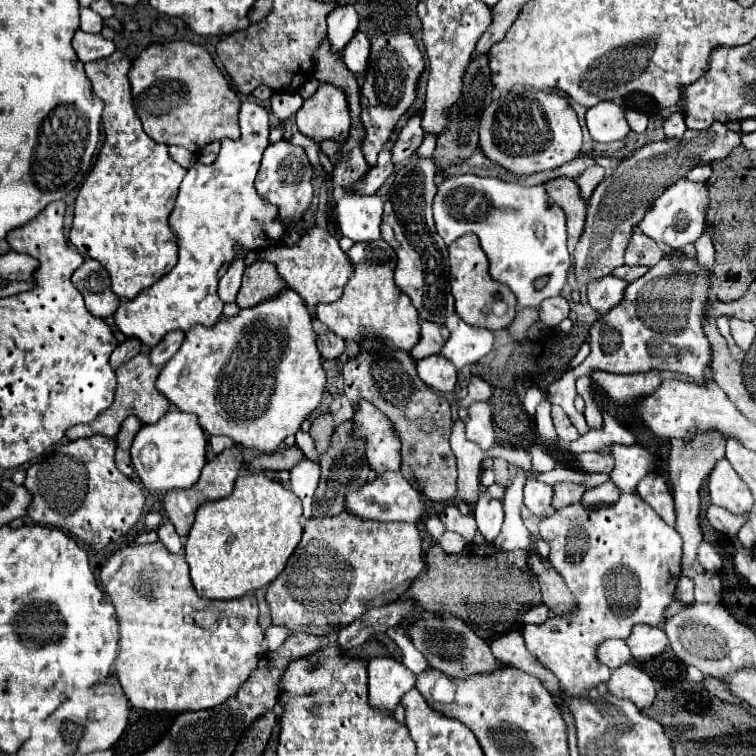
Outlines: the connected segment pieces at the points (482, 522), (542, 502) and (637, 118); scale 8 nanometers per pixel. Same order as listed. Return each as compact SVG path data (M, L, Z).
M481 493L477 499L477 505L473 507L473 515L477 519L481 535L489 543L493 543L503 525L503 503L499 499L489 497L487 493Z
M533 477L527 479L525 483L525 505L527 509L537 515L543 517L551 511L551 499L553 499L553 487L547 483L541 483Z
M627 111L627 121L635 133L643 133L647 129L649 117L645 113L639 113L639 111Z

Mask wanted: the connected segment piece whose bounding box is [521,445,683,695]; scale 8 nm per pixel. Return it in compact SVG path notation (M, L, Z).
M615 445L611 453L615 457L615 469L611 473L611 479L623 491L621 499L615 505L589 507L583 503L575 503L567 505L565 509L557 509L549 517L539 521L539 537L551 547L549 561L565 579L569 591L577 597L579 605L569 615L551 617L543 625L525 625L521 633L525 637L529 653L541 665L553 671L553 675L561 683L561 689L569 695L583 695L587 689L599 687L611 677L611 669L599 663L595 657L597 645L609 637L627 639L633 625L637 623L659 625L663 621L665 609L671 605L671 601L675 601L675 583L681 575L681 535L673 527L669 527L637 493L633 493L637 483L649 473L649 465L653 459L651 453L639 445Z

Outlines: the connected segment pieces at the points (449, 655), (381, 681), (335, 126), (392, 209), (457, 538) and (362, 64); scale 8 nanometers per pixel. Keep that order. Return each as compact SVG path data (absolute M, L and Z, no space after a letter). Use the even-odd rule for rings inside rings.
M459 617L421 619L413 627L409 627L409 637L413 645L425 655L429 665L451 679L465 679L477 673L493 673L503 667L491 653L489 645L471 627L467 627Z
M373 657L369 661L369 703L381 711L393 711L401 697L415 687L415 673L393 657Z
M321 83L319 89L303 101L295 117L299 131L313 137L317 143L325 139L345 141L349 137L349 105L345 91L341 91L337 85Z
M417 153L411 157L411 163L393 175L385 213L381 223L381 237L395 249L397 267L395 267L395 285L407 293L417 307L421 319L445 325L447 317L455 313L453 295L449 287L449 257L447 245L439 237L431 203L435 197L435 165L429 159L421 159Z
M447 531L439 541L437 541L447 553L459 553L463 547L465 547L465 541L461 535L453 533L453 531Z
M357 31L353 35L353 41L349 41L349 45L345 45L345 53L343 53L343 61L349 67L349 71L353 73L363 73L367 67L367 59L369 59L369 39L365 33Z

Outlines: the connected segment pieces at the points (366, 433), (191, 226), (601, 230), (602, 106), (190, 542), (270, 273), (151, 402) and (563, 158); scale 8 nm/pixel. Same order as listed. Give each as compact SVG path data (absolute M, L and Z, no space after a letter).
M359 401L351 417L351 435L365 441L365 455L369 467L381 477L385 471L399 471L401 467L401 439L391 421L369 401Z
M243 101L239 109L239 125L241 125L241 137L235 141L223 139L215 163L211 165L195 163L187 171L177 195L175 209L169 215L169 227L177 237L177 245L179 245L179 261L167 275L163 275L149 289L141 291L135 299L123 301L119 305L115 313L115 323L121 329L121 333L125 333L125 337L137 337L143 345L155 347L171 331L187 333L193 325L213 327L223 313L223 303L217 297L217 281L219 281L217 273L221 265L233 261L235 247L241 245L245 251L259 251L283 239L285 227L281 225L279 209L269 201L265 201L255 189L255 175L259 171L261 155L265 151L265 145L269 145L269 113L253 101Z
M713 123L707 131L687 129L681 139L651 141L635 149L631 155L625 155L621 165L607 173L607 177L597 185L591 199L587 201L585 229L573 255L577 279L591 283L623 265L623 253L631 239L633 227L637 227L651 201L655 201L669 185L673 185L673 181L685 177L683 173L693 169L697 163L713 163L717 159L725 159L731 149L739 147L739 143L739 133L729 131L723 123Z
M601 101L587 109L587 129L599 143L619 141L631 131L625 121L623 107L615 105L613 101Z
M263 473L239 475L235 489L221 501L211 501L197 511L195 525L191 527L185 543L185 557L191 569L191 583L195 591L205 599L237 599L245 593L253 593L259 587L267 587L285 569L287 559L301 541L301 499L283 483L265 477Z
M255 261L253 265L245 267L245 277L241 291L237 295L237 305L241 309L249 309L253 305L259 305L259 301L267 301L279 291L285 289L283 279L277 275L277 269L273 263Z
M139 353L133 361L121 365L117 371L115 371L115 377L117 377L117 389L115 389L115 399L113 399L113 405L97 415L95 421L91 423L85 423L85 425L73 425L65 431L65 437L69 441L73 439L81 439L81 437L93 437L93 435L105 435L105 437L115 437L119 433L119 427L123 423L123 419L127 419L129 415L135 415L139 421L143 421L143 425L147 423L155 423L159 421L161 415L165 415L169 411L169 401L155 389L155 381L161 373L161 367L153 367L149 363L149 357Z
M513 89L499 95L481 115L479 145L501 167L529 175L573 161L581 151L581 125L567 97L549 91Z

